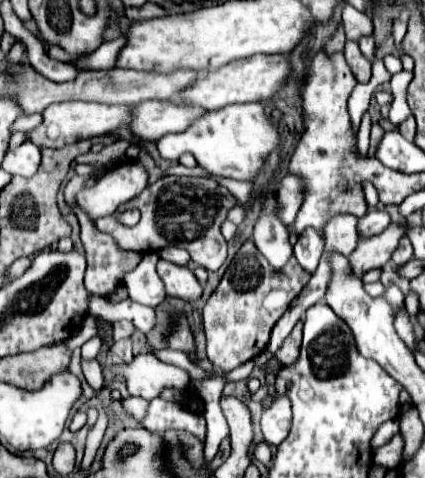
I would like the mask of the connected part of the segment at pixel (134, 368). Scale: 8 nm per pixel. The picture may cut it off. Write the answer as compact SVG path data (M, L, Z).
M152 353L138 355L128 365L114 365L112 372L126 377L126 385L128 385L130 395L142 397L148 401L158 397L160 391L166 387L186 389L186 385L190 381L190 375L184 369L162 363Z

